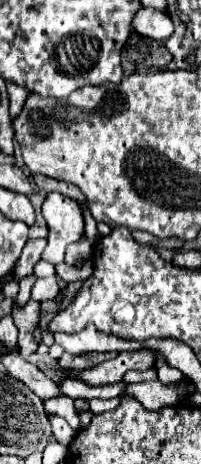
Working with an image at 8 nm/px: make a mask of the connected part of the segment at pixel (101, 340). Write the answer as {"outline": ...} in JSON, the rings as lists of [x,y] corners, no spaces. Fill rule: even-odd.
{"outline":[[[88,325],[84,331],[68,335],[54,335],[56,343],[64,347],[70,355],[90,355],[90,353],[106,353],[106,351],[136,351],[136,341],[120,341],[120,337],[112,337],[108,333],[98,331],[94,325]]]}

